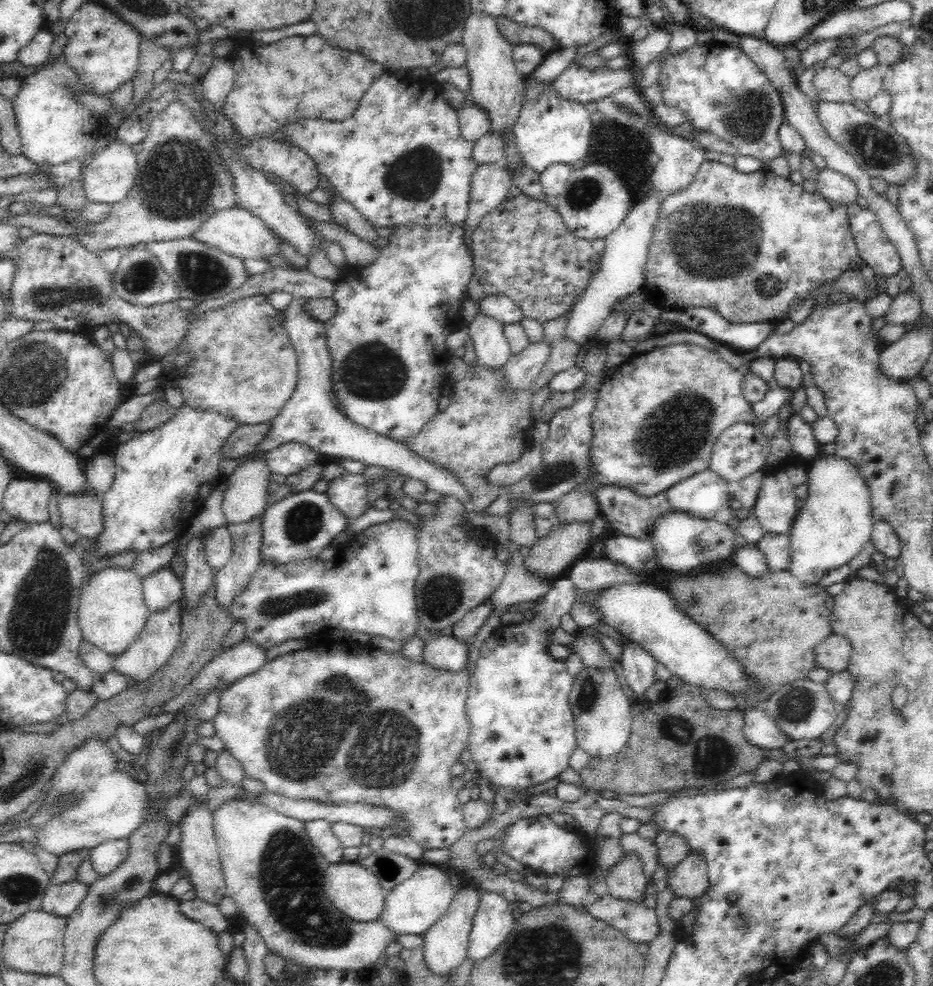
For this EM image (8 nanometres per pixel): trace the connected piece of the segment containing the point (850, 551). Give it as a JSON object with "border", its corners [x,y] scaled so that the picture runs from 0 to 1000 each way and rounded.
{"border":[[[884,462],[866,475],[866,503],[846,538],[846,579],[865,593],[908,572],[934,548],[934,501],[920,477],[899,462]]]}

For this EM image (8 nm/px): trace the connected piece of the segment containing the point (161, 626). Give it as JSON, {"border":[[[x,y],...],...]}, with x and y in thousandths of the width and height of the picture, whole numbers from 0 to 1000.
{"border":[[[193,609],[186,610],[177,619],[160,623],[159,630],[152,638],[150,645],[133,661],[122,665],[120,678],[129,682],[131,685],[139,685],[144,694],[152,693],[160,686],[163,686],[169,677],[180,671],[180,668],[189,659],[194,644],[194,626],[195,616],[193,616]]]}

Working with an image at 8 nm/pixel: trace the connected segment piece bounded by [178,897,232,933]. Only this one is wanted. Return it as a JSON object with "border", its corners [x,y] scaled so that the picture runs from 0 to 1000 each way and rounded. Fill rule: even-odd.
{"border":[[[210,910],[202,915],[193,914],[191,920],[197,929],[217,936],[221,941],[232,946],[249,941],[249,933],[238,927],[233,917],[225,917]]]}

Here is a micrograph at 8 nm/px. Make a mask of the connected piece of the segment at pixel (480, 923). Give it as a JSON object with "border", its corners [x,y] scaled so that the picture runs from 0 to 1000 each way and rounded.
{"border":[[[518,904],[506,931],[503,947],[502,973],[514,976],[532,966],[551,937],[550,918],[532,905]]]}

